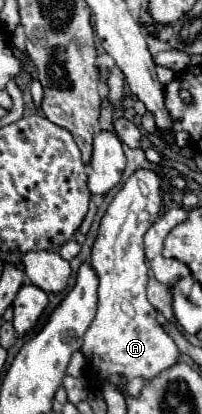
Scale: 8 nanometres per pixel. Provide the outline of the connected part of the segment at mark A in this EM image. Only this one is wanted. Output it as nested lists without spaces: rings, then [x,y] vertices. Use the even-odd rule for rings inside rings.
[[[138,169],[108,205],[92,247],[92,267],[100,277],[98,313],[84,335],[80,351],[94,379],[112,383],[126,397],[138,397],[152,377],[176,365],[180,357],[176,343],[156,321],[156,309],[146,299],[148,263],[144,257],[144,233],[156,221],[160,207],[160,177],[154,171]]]

